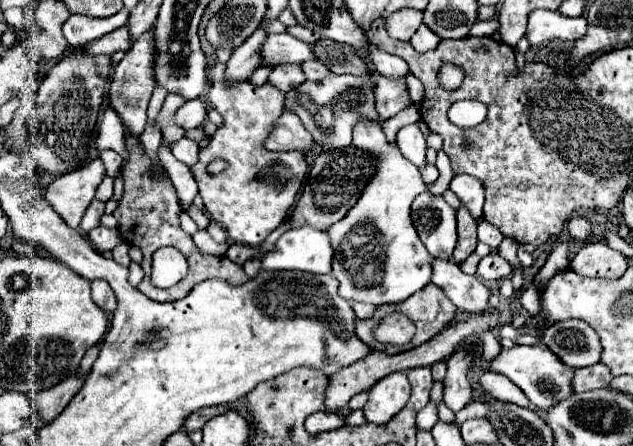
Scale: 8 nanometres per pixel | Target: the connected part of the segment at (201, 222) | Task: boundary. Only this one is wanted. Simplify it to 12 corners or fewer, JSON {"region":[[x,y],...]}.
{"region":[[193,206],[187,214],[197,222],[199,230],[207,230],[209,218]]}

